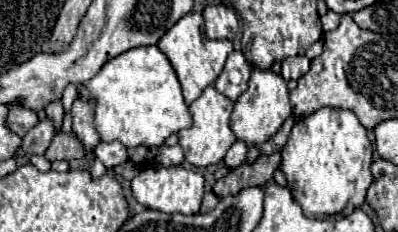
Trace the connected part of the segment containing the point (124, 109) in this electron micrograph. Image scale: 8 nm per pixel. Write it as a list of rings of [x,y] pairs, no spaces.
[[[156,45],[136,47],[116,55],[92,79],[78,85],[78,97],[94,103],[94,125],[106,143],[120,141],[124,147],[160,147],[170,133],[192,125],[178,77]]]

